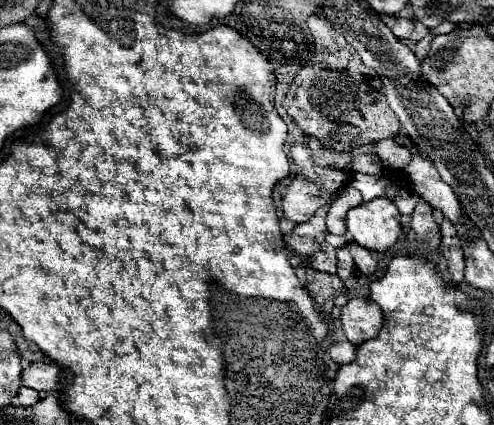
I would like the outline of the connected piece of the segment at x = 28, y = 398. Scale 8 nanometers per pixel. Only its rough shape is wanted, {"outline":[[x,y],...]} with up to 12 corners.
{"outline":[[22,387],[18,391],[20,405],[32,405],[42,395],[36,389]]}

